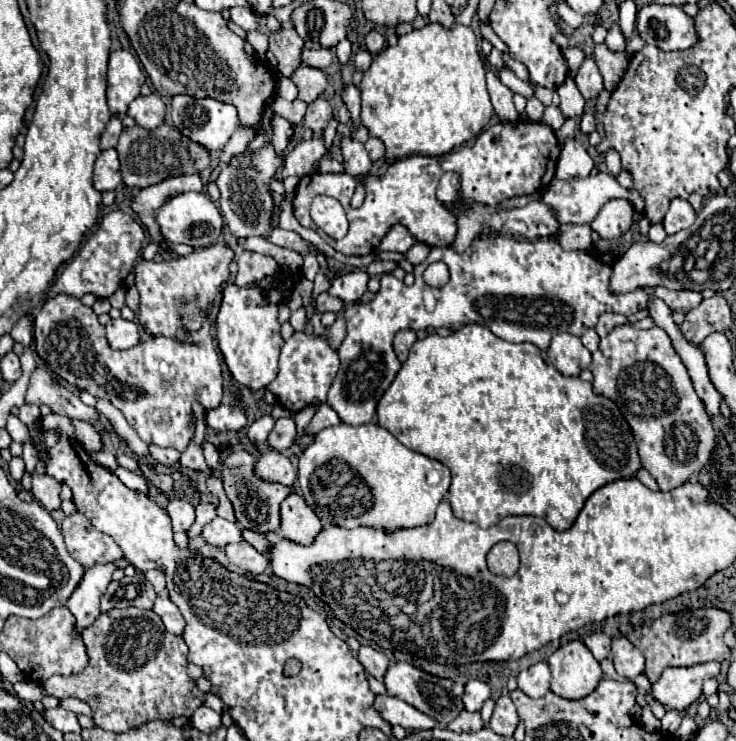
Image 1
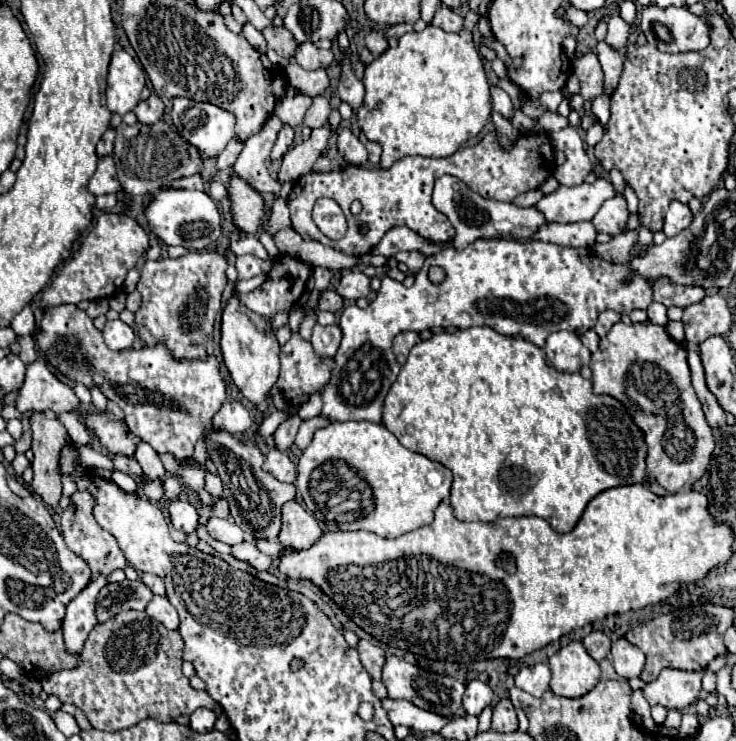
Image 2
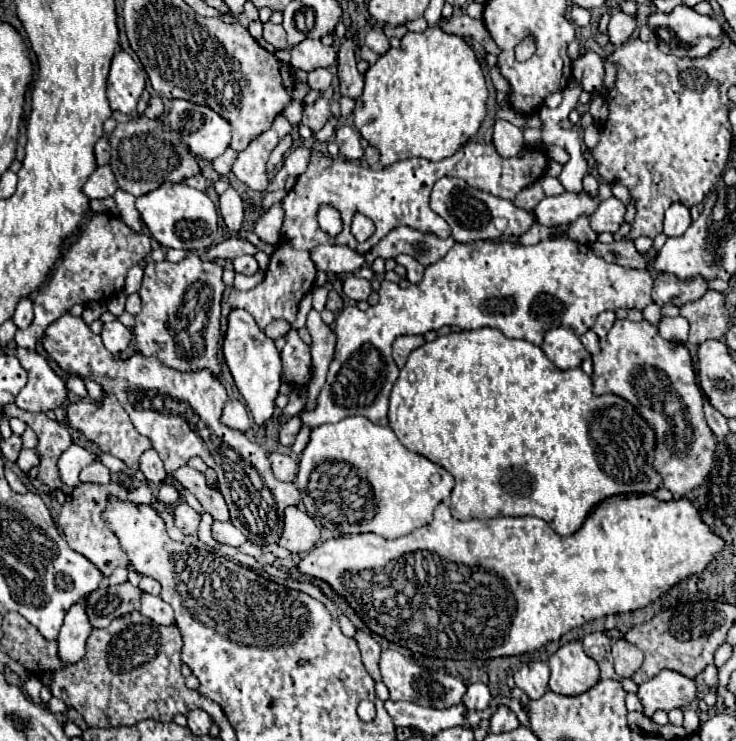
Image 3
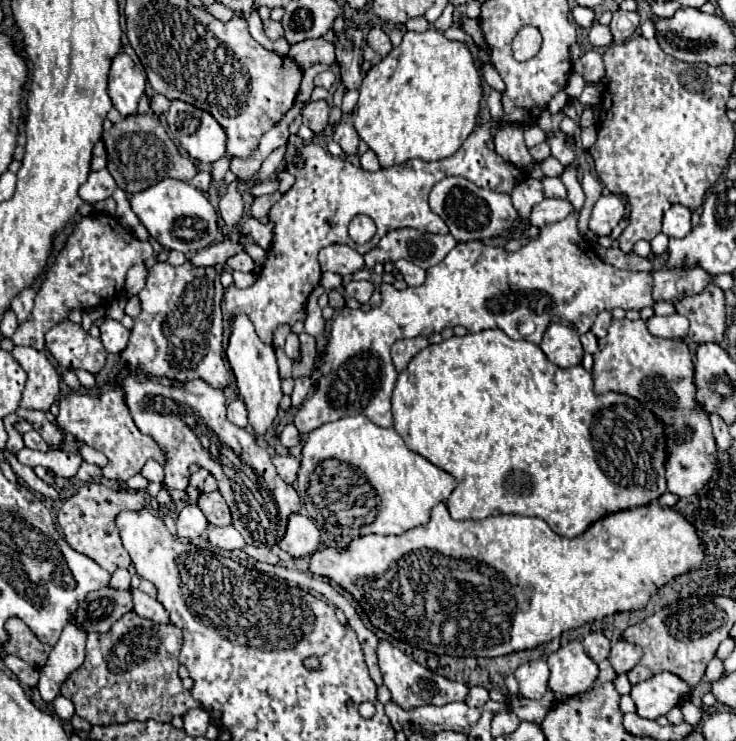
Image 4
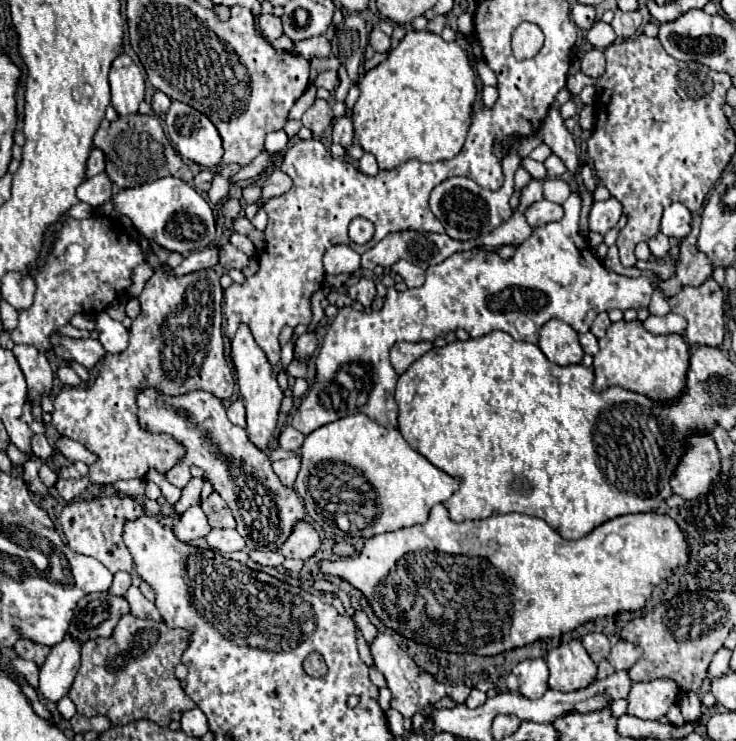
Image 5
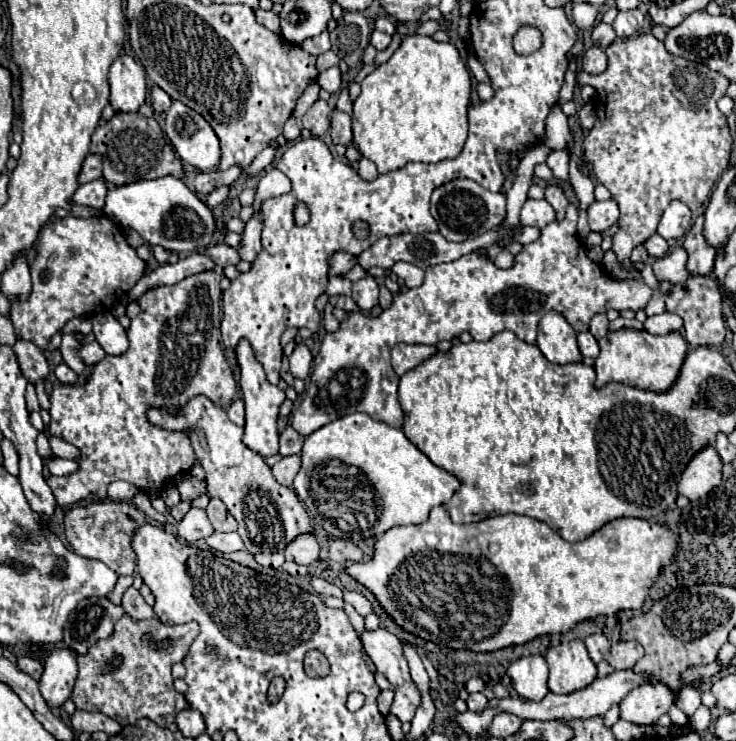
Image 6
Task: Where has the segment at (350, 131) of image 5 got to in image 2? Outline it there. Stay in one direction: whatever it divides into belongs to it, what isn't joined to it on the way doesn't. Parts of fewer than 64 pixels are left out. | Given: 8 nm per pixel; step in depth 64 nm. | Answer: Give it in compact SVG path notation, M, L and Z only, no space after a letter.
M340 128L338 130L338 152L344 158L346 164L352 166L366 166L368 162L368 152L364 148L364 144L348 130L348 128Z

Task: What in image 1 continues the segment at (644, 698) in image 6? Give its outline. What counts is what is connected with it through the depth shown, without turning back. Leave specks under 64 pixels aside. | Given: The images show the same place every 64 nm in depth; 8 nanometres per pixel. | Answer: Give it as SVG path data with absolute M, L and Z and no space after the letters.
M718 662L696 664L688 668L666 668L656 684L652 684L652 696L668 710L684 712L702 694L704 678L716 678L720 674Z

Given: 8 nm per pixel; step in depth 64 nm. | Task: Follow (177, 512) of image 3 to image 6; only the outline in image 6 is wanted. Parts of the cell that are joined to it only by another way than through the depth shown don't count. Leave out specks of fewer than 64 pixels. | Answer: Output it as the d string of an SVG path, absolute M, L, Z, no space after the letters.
M190 508L188 514L178 522L176 528L178 528L178 536L184 538L188 544L192 544L200 538L208 538L214 532L214 528L202 508Z

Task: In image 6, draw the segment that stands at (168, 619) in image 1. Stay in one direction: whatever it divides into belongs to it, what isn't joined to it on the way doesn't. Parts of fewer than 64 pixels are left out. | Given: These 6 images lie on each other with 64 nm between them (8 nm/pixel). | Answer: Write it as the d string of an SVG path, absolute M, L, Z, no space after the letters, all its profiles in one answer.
M132 586L126 590L126 594L122 598L122 606L124 606L126 614L132 616L132 618L138 618L138 620L140 618L154 618L152 606L148 606L144 602L144 598L140 596L140 592L136 588L132 588Z

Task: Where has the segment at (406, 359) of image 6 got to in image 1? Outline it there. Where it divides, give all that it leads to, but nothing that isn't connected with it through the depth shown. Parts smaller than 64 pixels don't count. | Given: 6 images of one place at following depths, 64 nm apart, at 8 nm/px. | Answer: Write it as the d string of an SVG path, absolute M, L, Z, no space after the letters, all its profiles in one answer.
M400 330L396 334L396 338L394 338L394 352L396 352L400 362L404 362L408 358L408 352L410 352L414 342L416 342L416 332L414 330Z

